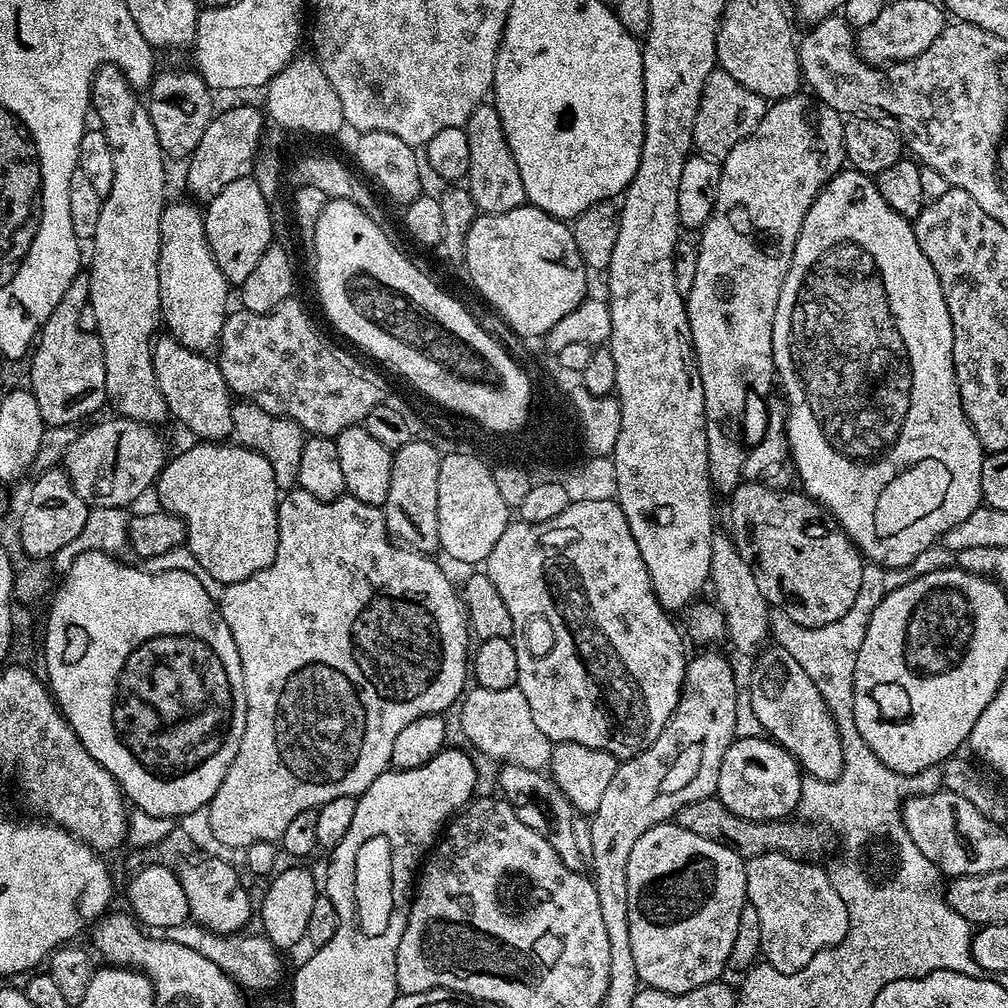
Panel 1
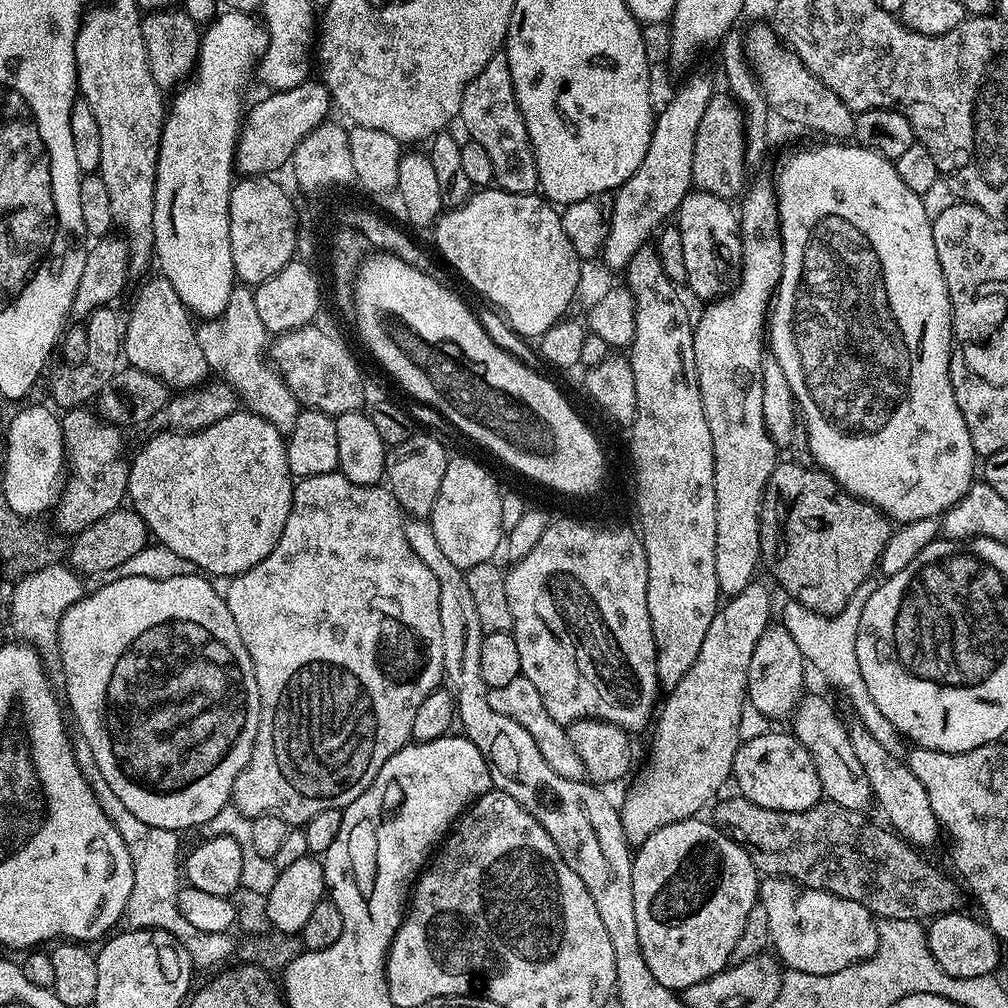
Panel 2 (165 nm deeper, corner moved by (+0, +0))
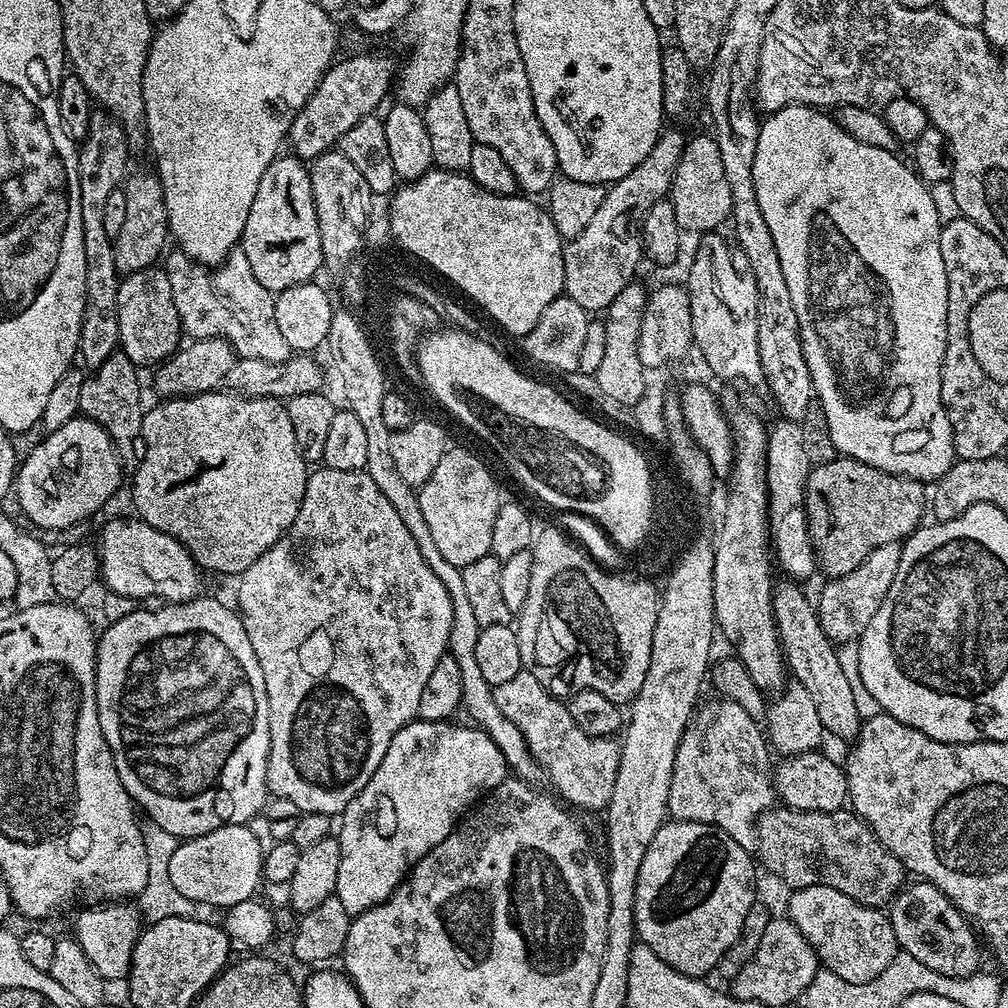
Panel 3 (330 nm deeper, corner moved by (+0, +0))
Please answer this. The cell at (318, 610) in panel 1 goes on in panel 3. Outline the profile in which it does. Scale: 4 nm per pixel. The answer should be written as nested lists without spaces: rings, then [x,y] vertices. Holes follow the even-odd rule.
[[[320,466],[318,470],[309,471],[306,482],[306,494],[302,506],[298,510],[298,518],[254,562],[254,566],[240,573],[236,588],[235,607],[240,613],[240,620],[246,626],[246,634],[250,638],[250,646],[254,646],[254,654],[258,658],[258,666],[262,666],[262,678],[266,682],[266,698],[268,699],[268,717],[270,718],[270,754],[266,766],[266,782],[272,796],[287,798],[298,806],[301,814],[317,812],[335,817],[343,813],[344,807],[374,778],[374,770],[386,758],[386,750],[398,730],[417,719],[418,698],[422,698],[422,690],[430,679],[434,666],[438,666],[438,658],[446,655],[450,626],[454,622],[454,606],[446,586],[426,566],[426,558],[422,558],[422,550],[418,550],[418,542],[414,542],[414,534],[406,530],[398,510],[394,510],[394,502],[378,490],[374,478],[370,478],[367,470],[330,470]]]

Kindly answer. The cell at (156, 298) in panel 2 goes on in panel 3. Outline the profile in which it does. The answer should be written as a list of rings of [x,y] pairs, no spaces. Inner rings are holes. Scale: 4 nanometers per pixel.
[[[153,266],[137,272],[129,272],[121,279],[118,290],[118,334],[120,335],[119,351],[130,358],[137,366],[143,364],[159,365],[168,359],[182,344],[182,329],[178,310],[174,310],[174,298],[170,294],[170,278],[166,278],[163,267]]]

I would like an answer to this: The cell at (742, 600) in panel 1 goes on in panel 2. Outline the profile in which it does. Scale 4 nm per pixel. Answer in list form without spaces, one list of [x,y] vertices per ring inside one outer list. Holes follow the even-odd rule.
[[[770,626],[760,638],[758,646],[754,646],[754,654],[748,667],[747,703],[760,716],[768,720],[784,720],[795,713],[805,695],[804,668],[806,661],[802,650],[794,643],[794,638],[783,626]]]

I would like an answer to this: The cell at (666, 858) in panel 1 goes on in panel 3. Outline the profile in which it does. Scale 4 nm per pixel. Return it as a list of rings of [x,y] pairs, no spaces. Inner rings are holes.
[[[672,820],[666,822],[654,834],[642,867],[638,869],[636,883],[636,935],[662,962],[687,976],[707,977],[708,971],[715,969],[720,960],[730,950],[742,930],[746,910],[754,903],[752,883],[756,872],[752,869],[749,849],[738,846],[730,834],[709,824]]]

